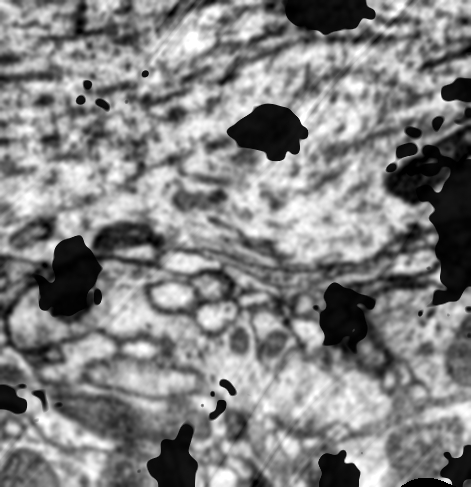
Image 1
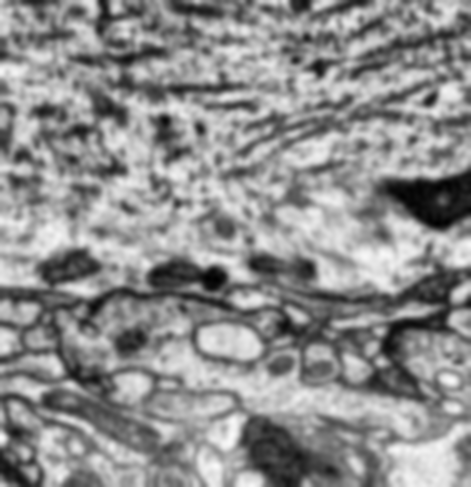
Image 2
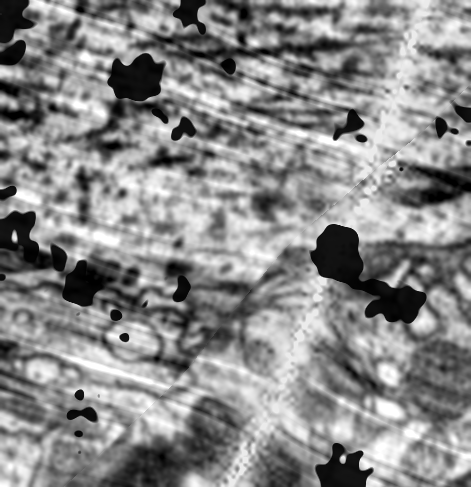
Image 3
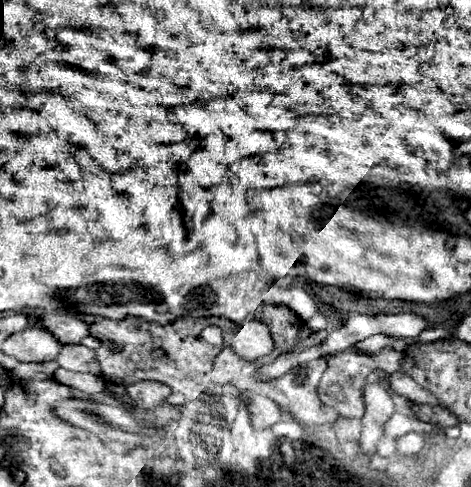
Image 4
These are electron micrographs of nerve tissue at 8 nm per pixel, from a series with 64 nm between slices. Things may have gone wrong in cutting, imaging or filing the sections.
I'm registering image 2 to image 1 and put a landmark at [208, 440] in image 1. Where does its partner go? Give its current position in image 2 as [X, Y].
[228, 444]

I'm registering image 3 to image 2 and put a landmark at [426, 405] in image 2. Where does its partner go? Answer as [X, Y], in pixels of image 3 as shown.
[364, 403]

